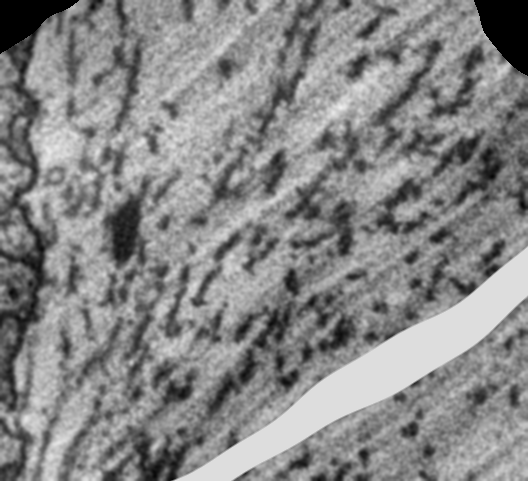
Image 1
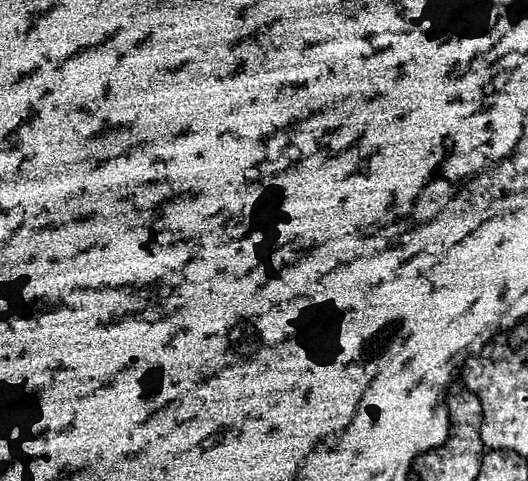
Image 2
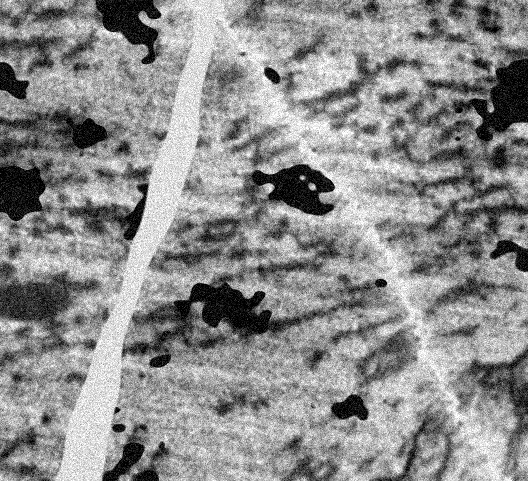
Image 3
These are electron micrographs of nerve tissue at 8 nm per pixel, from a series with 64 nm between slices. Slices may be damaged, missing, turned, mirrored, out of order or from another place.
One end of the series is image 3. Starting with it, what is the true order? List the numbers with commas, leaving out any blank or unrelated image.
3, 2, 1

